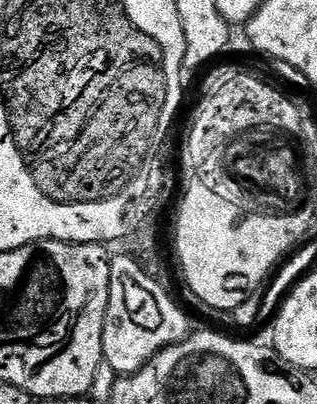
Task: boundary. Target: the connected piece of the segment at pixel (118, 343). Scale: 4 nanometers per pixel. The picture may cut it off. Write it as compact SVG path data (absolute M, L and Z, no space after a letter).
M126 254L111 256L111 281L109 282L109 306L103 323L103 359L106 367L112 368L115 374L134 374L140 372L148 362L163 348L183 340L189 334L187 320L189 316L182 307L175 305L173 297L167 293L168 289L159 284L137 262L132 256Z

